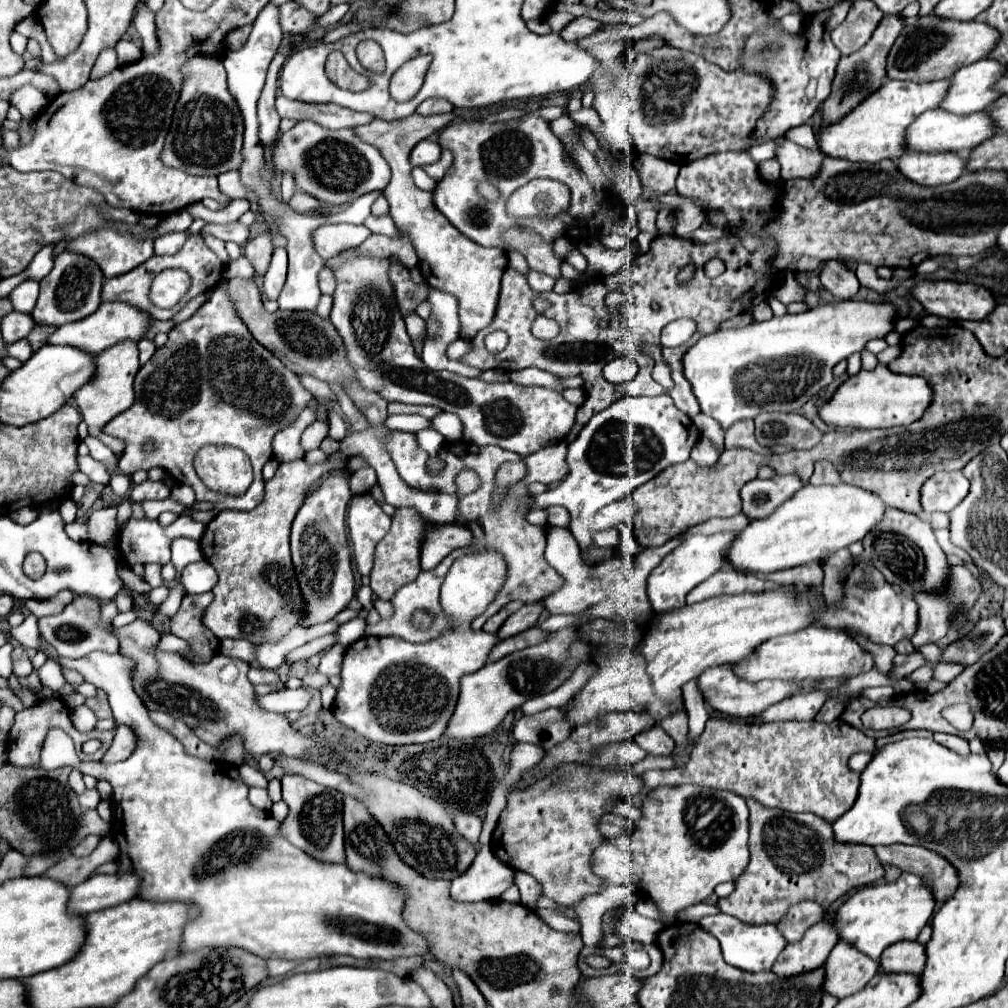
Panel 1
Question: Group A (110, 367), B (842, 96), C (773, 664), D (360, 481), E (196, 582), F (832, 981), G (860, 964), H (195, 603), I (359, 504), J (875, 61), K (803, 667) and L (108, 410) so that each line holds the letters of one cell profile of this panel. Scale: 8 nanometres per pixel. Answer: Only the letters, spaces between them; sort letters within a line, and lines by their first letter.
A L
B J
C K
D
E
F G
H
I

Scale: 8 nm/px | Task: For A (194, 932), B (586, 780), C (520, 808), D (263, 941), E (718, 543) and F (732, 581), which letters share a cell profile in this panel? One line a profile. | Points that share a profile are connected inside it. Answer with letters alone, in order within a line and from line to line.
A D
B C
E
F

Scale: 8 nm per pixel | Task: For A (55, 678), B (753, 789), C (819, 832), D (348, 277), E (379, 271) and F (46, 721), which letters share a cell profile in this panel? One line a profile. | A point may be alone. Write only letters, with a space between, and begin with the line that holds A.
A
B
C
D E
F

